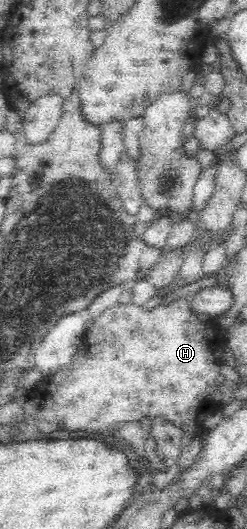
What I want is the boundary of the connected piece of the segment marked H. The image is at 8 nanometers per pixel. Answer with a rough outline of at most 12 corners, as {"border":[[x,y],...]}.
{"border":[[187,297],[118,300],[22,405],[29,430],[115,436],[219,405],[227,330]]}

